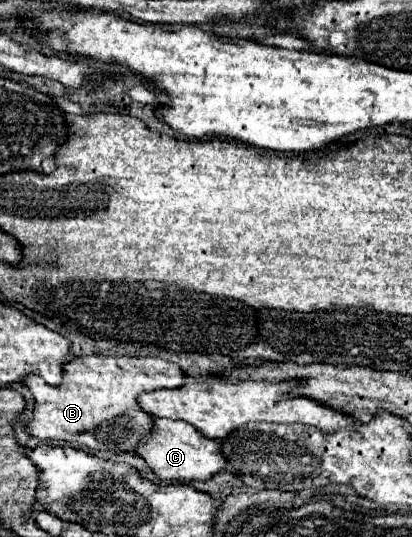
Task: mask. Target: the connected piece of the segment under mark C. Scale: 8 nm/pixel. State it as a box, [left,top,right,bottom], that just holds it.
[135,418,227,480]

